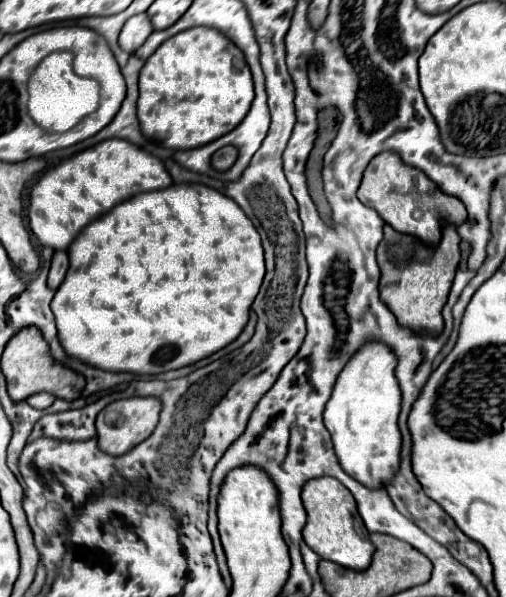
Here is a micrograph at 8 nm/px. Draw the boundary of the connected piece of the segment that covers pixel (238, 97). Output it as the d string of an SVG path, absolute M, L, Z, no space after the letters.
M195 26L171 36L147 58L139 74L137 114L149 140L187 150L231 132L249 112L253 96L245 54L219 30Z

